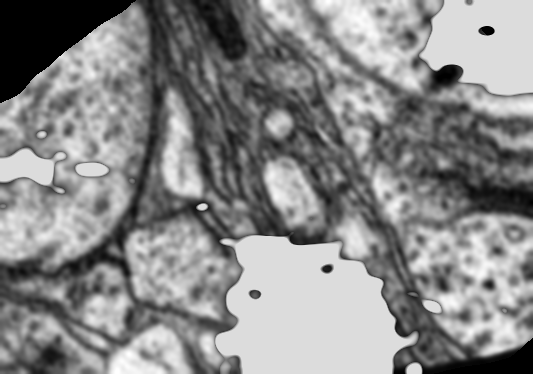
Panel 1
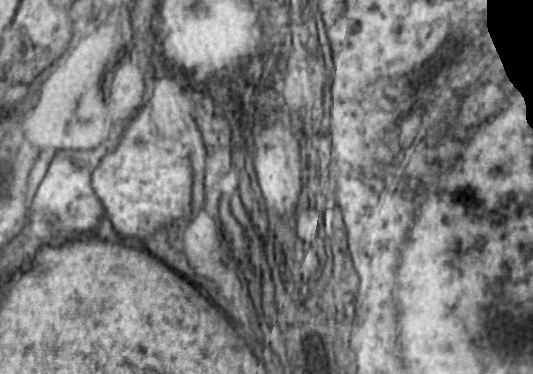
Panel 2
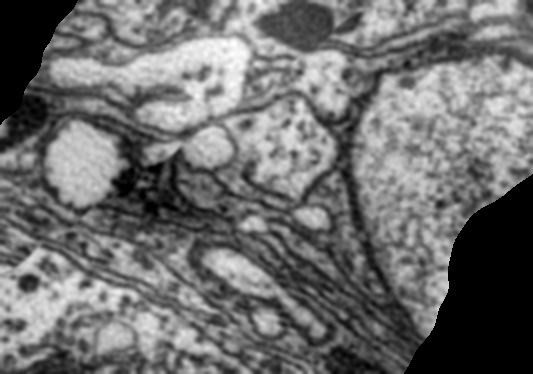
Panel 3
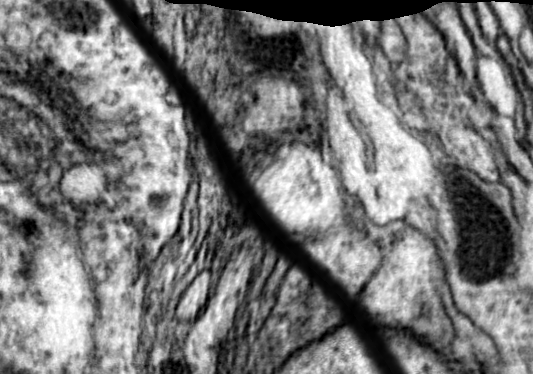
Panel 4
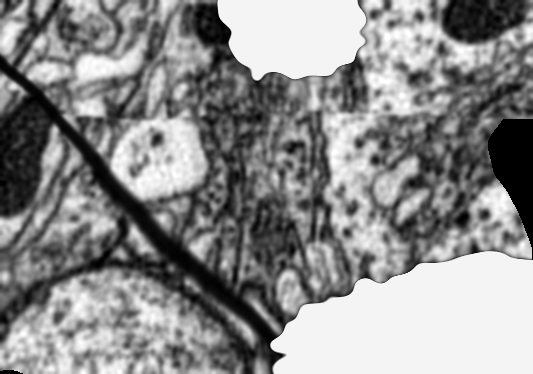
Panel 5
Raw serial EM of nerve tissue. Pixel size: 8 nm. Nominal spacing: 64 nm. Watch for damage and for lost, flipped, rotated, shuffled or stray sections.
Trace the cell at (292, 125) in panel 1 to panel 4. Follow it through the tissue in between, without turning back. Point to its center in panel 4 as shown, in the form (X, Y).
(190, 304)

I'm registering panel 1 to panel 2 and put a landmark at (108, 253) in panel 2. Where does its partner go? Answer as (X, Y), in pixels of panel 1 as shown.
(101, 226)

